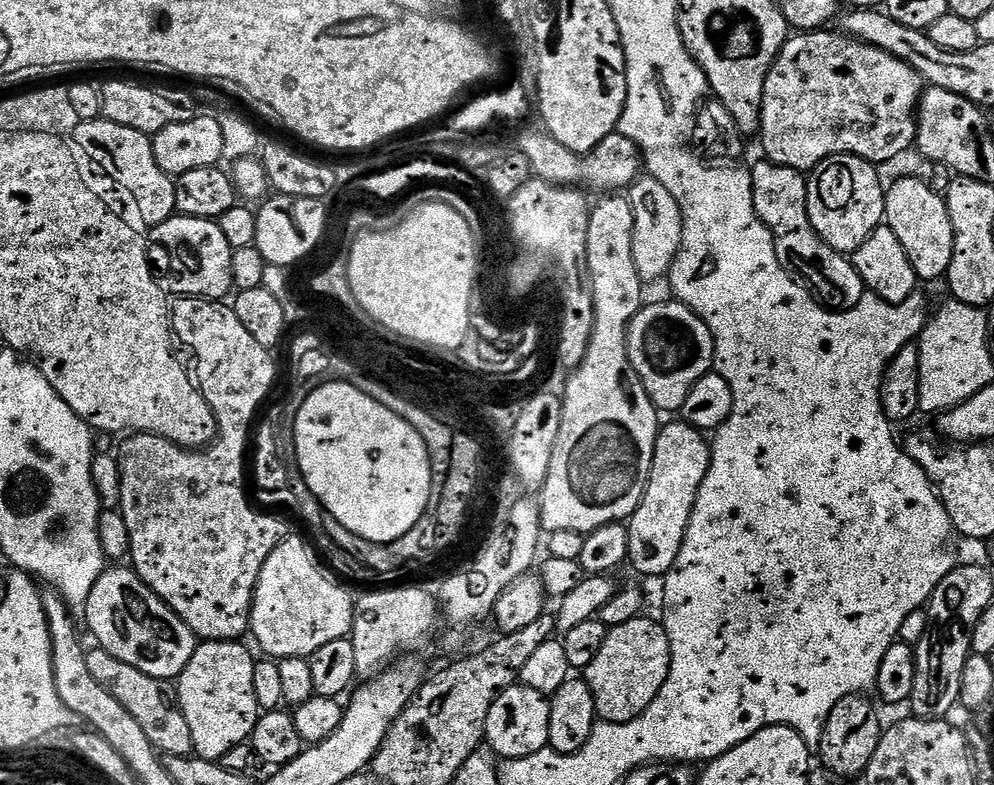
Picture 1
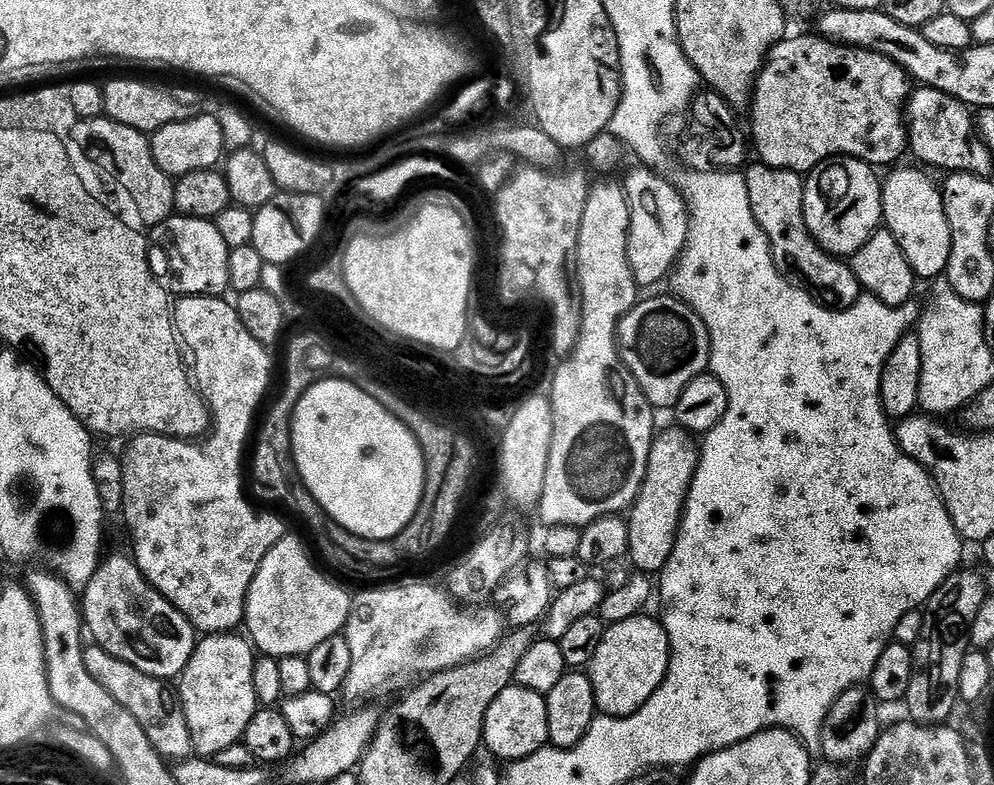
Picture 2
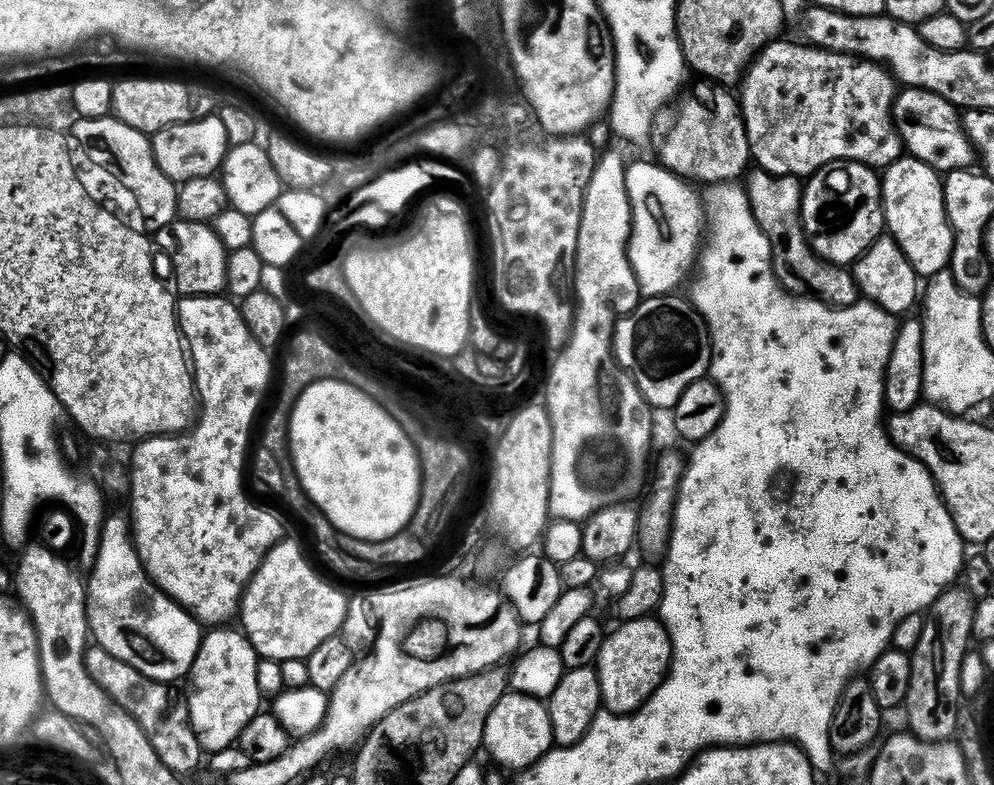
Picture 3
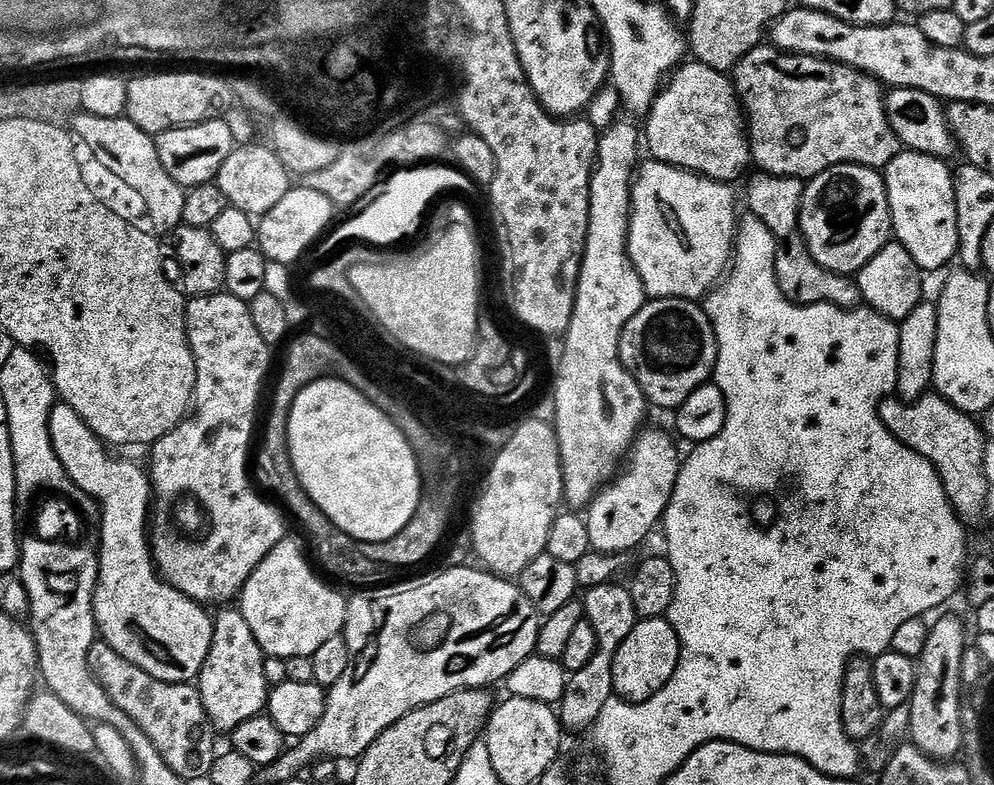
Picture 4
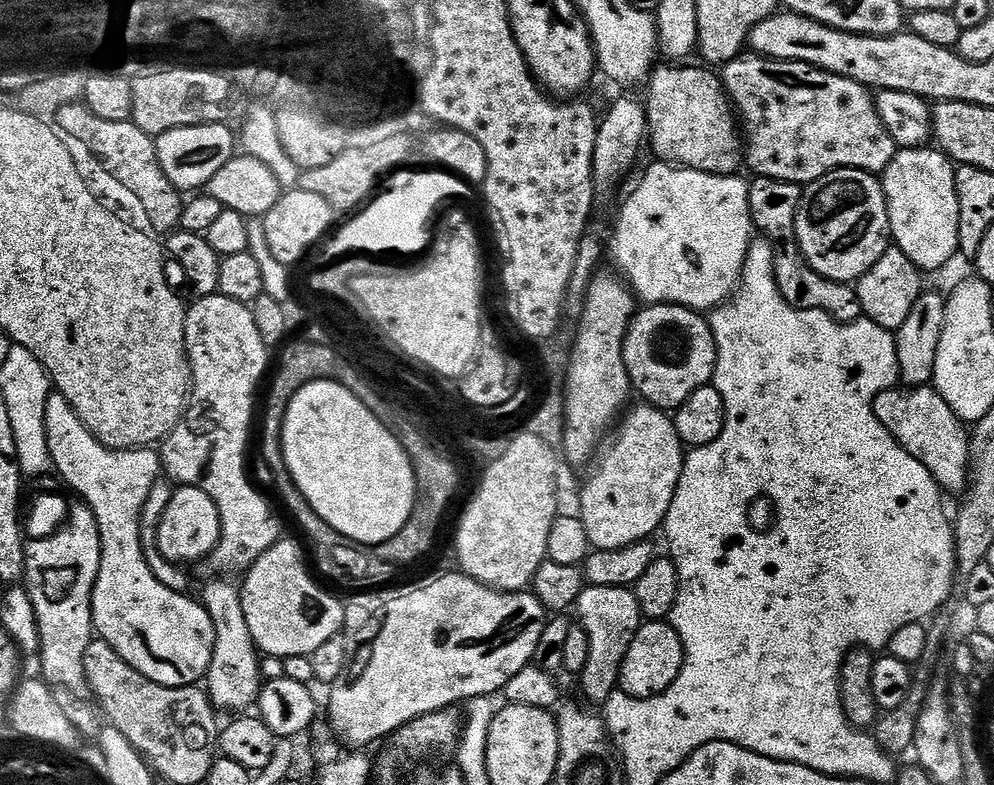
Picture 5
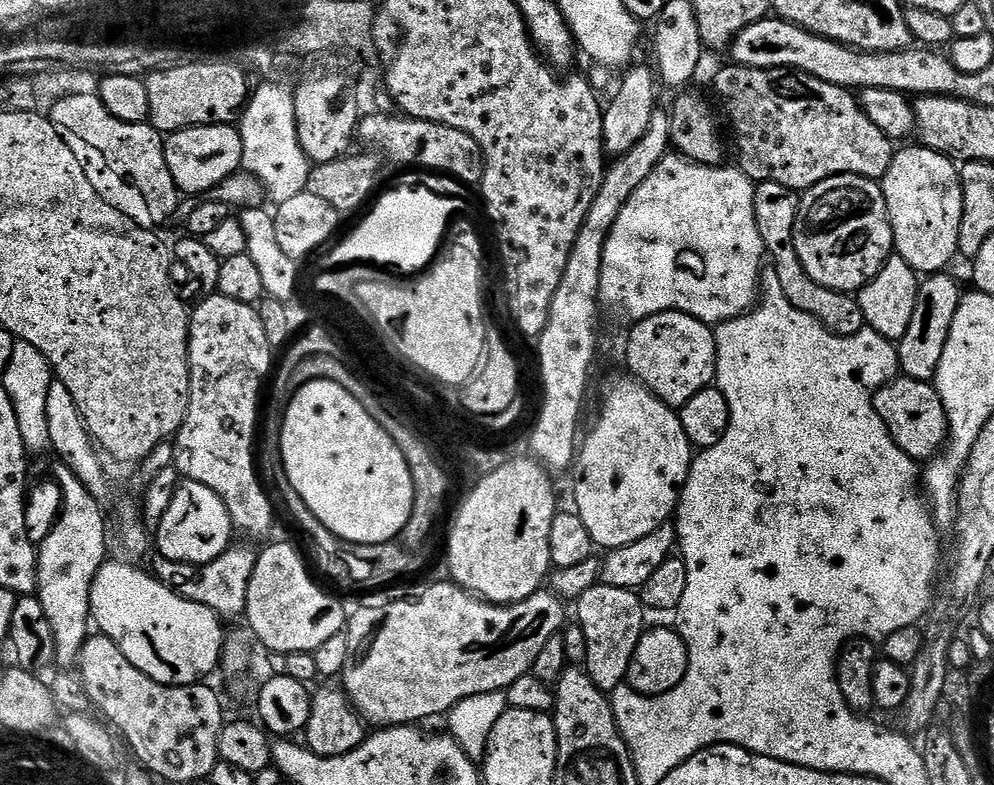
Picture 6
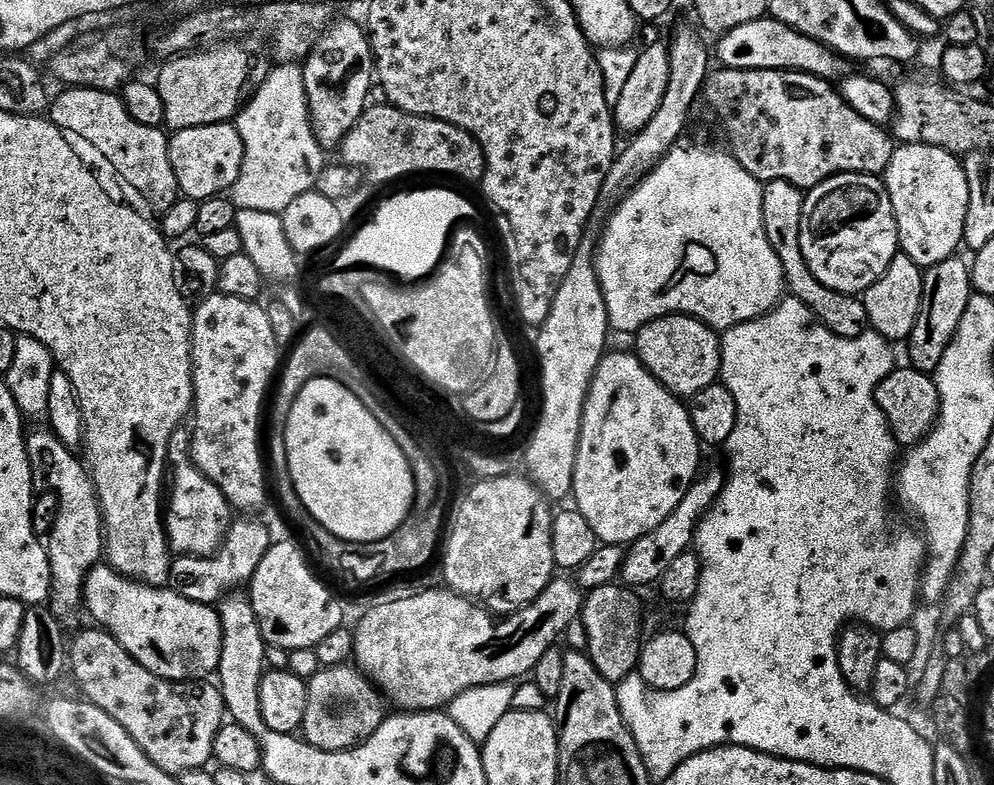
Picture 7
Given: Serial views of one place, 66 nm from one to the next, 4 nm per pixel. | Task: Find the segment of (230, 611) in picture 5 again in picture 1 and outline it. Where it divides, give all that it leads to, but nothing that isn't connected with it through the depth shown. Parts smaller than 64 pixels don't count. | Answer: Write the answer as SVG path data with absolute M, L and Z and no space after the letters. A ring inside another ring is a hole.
M235 640L197 643L190 662L186 662L174 684L176 700L190 726L192 751L204 760L218 762L226 750L245 743L262 715L254 690L256 660L242 645Z

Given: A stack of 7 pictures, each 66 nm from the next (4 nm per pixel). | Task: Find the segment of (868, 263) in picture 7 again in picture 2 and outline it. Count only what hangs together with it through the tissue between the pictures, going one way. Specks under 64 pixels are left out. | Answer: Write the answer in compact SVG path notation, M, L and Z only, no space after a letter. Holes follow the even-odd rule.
M842 156L825 160L812 169L804 186L804 213L806 226L818 243L833 256L850 258L874 235L881 231L884 219L884 189L881 177L876 177L877 169L865 160L856 160L853 156Z

